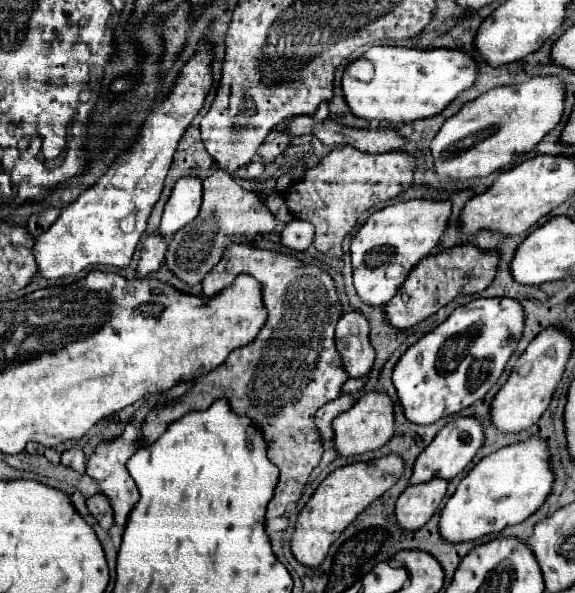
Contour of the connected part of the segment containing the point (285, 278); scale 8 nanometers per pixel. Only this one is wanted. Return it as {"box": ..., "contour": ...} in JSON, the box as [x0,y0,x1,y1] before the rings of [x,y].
{"box":[142,243,350,519],"contour":[[[232,243],[218,265],[202,279],[202,293],[208,297],[216,295],[228,287],[238,273],[250,273],[262,283],[262,295],[268,309],[266,325],[260,329],[252,345],[232,351],[218,369],[198,377],[192,393],[186,393],[160,411],[152,411],[142,425],[142,443],[148,445],[150,441],[156,441],[166,427],[184,413],[208,409],[216,399],[226,397],[236,413],[248,415],[264,429],[270,443],[268,457],[280,469],[276,497],[268,503],[266,513],[266,519],[272,519],[284,515],[286,507],[300,499],[312,469],[320,463],[324,447],[314,415],[324,403],[342,393],[342,385],[350,377],[334,341],[342,303],[336,293],[336,283],[326,271],[310,275],[296,257],[260,249],[256,243]]]}

